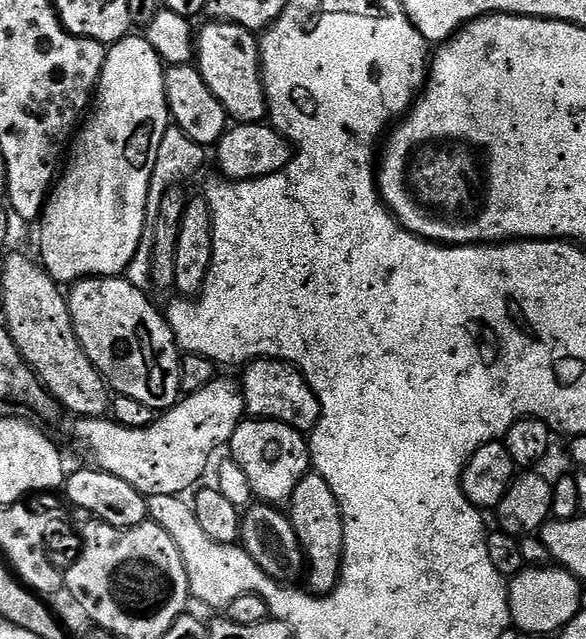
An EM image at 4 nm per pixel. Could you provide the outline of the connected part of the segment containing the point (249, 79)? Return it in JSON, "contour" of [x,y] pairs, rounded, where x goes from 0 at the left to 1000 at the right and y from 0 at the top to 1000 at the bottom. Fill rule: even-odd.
{"contour":[[[353,34],[336,50],[336,105],[350,135],[363,141],[370,160],[396,189],[439,194],[457,186],[456,149],[442,110],[442,66],[437,52],[403,38]]]}

